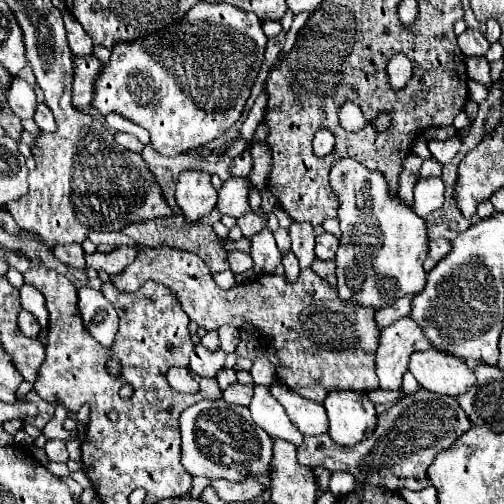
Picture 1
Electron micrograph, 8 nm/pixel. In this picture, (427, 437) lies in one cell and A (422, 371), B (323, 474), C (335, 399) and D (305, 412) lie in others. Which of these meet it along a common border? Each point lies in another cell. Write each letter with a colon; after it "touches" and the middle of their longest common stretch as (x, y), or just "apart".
A: touches (437, 393)
B: touches (323, 466)
C: touches (356, 442)
D: touches (315, 435)

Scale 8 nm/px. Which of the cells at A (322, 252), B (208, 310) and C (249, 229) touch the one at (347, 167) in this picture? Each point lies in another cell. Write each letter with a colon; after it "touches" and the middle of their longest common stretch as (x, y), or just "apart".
A: touches (336, 250)
B: touches (353, 301)
C: apart

